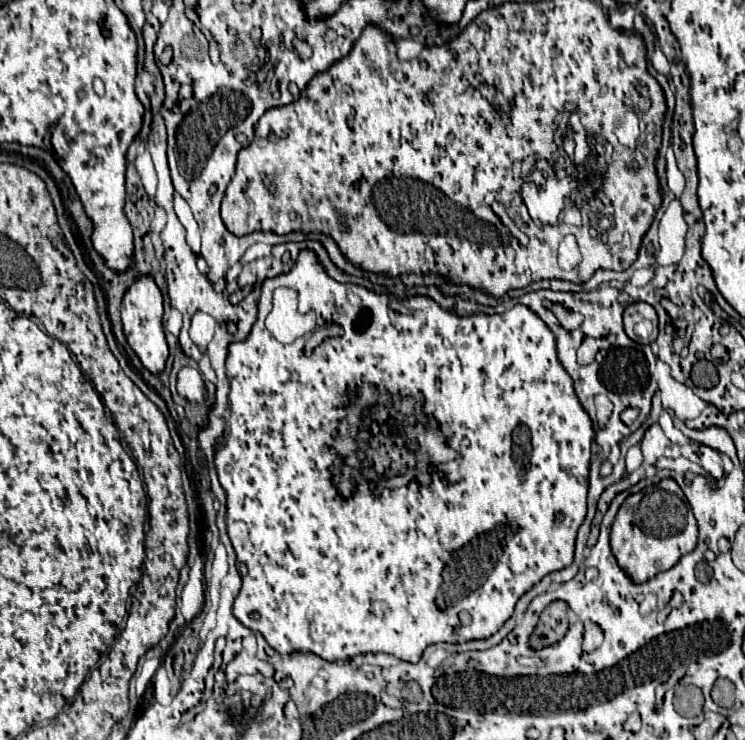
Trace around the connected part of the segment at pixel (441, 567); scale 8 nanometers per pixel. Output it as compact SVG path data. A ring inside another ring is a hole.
M304 248L304 250L300 250L300 254L298 254L298 260L296 260L296 262L294 262L294 266L292 266L292 270L290 270L290 272L286 272L286 274L278 274L278 276L274 276L274 278L266 278L266 280L264 280L264 282L262 282L262 294L260 294L260 300L258 300L258 318L256 318L256 322L254 322L254 326L252 326L252 330L250 330L250 334L248 334L248 336L246 336L246 340L244 340L244 342L232 342L232 344L230 344L230 346L228 346L228 358L226 358L226 376L228 376L228 380L230 380L230 394L228 394L228 404L230 404L230 418L228 418L228 432L226 432L226 436L222 436L222 438L220 438L220 440L218 440L218 442L216 442L216 444L214 444L214 464L216 464L216 472L218 472L218 480L220 480L220 486L222 486L222 488L224 488L224 492L226 492L226 526L228 526L228 536L230 536L230 542L232 542L232 546L234 546L234 550L236 550L236 560L238 560L238 562L240 562L240 564L236 564L236 568L238 568L238 572L240 572L240 576L242 576L242 588L240 588L240 594L238 594L238 598L236 598L236 600L234 600L234 616L236 616L236 618L238 618L238 620L240 620L240 622L242 622L242 624L244 624L244 626L248 626L248 628L252 628L252 630L256 630L256 632L260 632L260 634L262 634L262 636L264 636L264 638L266 638L266 642L268 642L268 644L270 644L270 646L272 646L272 648L274 648L274 650L278 650L278 652L280 652L280 654L294 654L294 652L312 652L312 654L316 654L316 656L320 656L320 658L324 658L324 660L328 660L328 662L338 662L338 660L348 660L348 658L352 658L352 656L356 656L356 654L376 654L376 652L386 652L386 654L392 654L392 656L396 656L396 658L400 658L400 660L406 660L406 662L418 662L418 660L420 660L420 658L422 658L422 652L424 652L424 650L426 650L426 646L430 646L430 644L438 644L438 642L450 642L450 644L456 644L456 642L468 642L468 640L484 640L484 638L490 638L490 636L492 636L492 634L494 634L494 632L498 632L498 630L500 630L500 626L502 626L502 624L504 624L504 622L506 622L506 620L508 620L508 618L510 618L510 616L512 616L512 612L514 612L514 606L516 606L516 602L518 602L518 600L520 600L520 596L522 596L522 594L524 594L524 592L528 592L528 590L530 590L530 588L532 588L532 586L534 586L534 584L538 584L538 582L540 582L540 580L542 580L542 578L544 578L544 576L546 576L546 574L550 574L550 572L556 572L556 570L562 570L562 568L566 568L566 566L570 566L570 564L572 564L572 558L574 558L574 540L576 540L576 532L578 532L578 528L580 528L580 524L582 524L582 522L584 522L584 519L585 519L585 516L586 516L586 492L588 492L588 468L590 468L590 446L592 446L592 440L594 440L594 428L592 428L592 420L590 420L590 416L588 416L588 412L586 412L586 410L584 410L584 408L582 408L582 404L580 404L580 400L578 400L578 396L576 396L576 392L574 392L574 382L572 382L572 378L570 378L570 374L568 374L568 372L566 372L566 370L564 370L564 366L562 366L562 364L560 364L560 360L558 360L558 356L556 356L556 338L554 338L554 334L552 334L552 330L550 330L550 328L548 328L548 326L546 326L546 324L544 324L544 322L542 322L542 320L540 320L540 318L538 318L538 314L536 314L536 312L532 312L532 310L530 310L530 308L528 308L528 306L524 306L524 304L516 304L516 306L514 306L514 308L510 308L510 310L506 310L506 312L502 312L502 314L492 314L492 316L490 316L490 314L474 314L474 318L468 318L468 316L460 316L460 314L456 314L456 312L448 312L448 310L444 310L444 308L440 308L440 306L438 306L438 304L436 304L436 302L434 302L434 300L432 300L432 298L428 298L428 296L406 296L406 298L404 298L404 300L400 300L400 298L396 298L396 296L394 296L394 298L392 298L392 296L388 296L388 294L376 294L376 292L372 292L372 290L368 290L368 288L364 288L364 286L358 286L358 284L340 284L340 282L336 282L336 280L334 280L334 278L330 278L330 276L328 276L328 274L326 274L326 270L324 270L324 266L322 266L322 264L320 264L320 262L318 262L318 256L316 256L316 252L314 252L314 250L308 250L308 248ZM280 287L286 287L286 288L294 288L294 290L298 290L298 300L300 300L300 310L302 310L302 312L308 312L308 310L310 310L310 308L314 308L314 312L316 312L316 316L318 316L318 317L317 317L317 323L318 323L318 326L322 326L322 324L324 324L324 322L326 322L326 324L332 324L332 322L336 322L336 323L333 323L333 324L332 324L332 328L329 328L329 327L328 327L328 326L326 326L326 325L324 325L324 326L322 326L322 327L321 327L321 328L319 328L319 329L317 329L317 330L316 330L316 331L315 331L315 332L314 332L314 333L313 333L313 334L312 334L312 336L311 336L311 338L310 338L310 339L309 339L309 340L307 340L307 341L306 341L306 343L305 343L305 346L304 346L304 344L298 344L298 340L296 340L296 342L292 342L292 344L280 344L280 342L278 342L278 340L276 340L276 338L272 338L272 334L270 334L270 332L268 332L268 330L266 330L266 326L264 326L264 318L266 318L266 314L268 314L268 312L270 312L270 308L272 308L272 298L273 298L273 293L274 293L274 290L275 290L275 289L276 289L276 288L280 288ZM362 380L368 380L368 382L374 382L374 384L382 384L382 388L376 388L376 396L375 396L375 394L374 394L374 392L373 392L373 390L372 390L372 384L369 384L369 383L364 383L364 384L363 384L363 386L361 386L361 387L360 387L360 388L359 388L359 389L358 389L358 390L357 390L357 391L354 391L354 390L351 390L351 389L348 389L348 390L347 390L347 391L346 391L346 392L345 392L345 394L346 394L346 395L347 395L347 396L351 396L351 395L352 395L352 394L355 394L355 393L356 393L356 394L357 394L357 395L358 395L358 398L357 398L357 401L356 401L356 402L355 402L355 404L354 404L354 405L353 405L353 404L352 404L352 403L351 403L351 402L350 402L350 404L349 404L349 407L350 407L350 408L358 408L358 422L356 422L356 428L358 428L358 438L356 438L356 458L358 458L358 460L360 460L360 462L364 462L364 464L362 464L362 466L358 466L358 470L360 470L360 472L362 472L362 474L368 474L368 480L370 480L370 482L372 482L372 484L374 484L374 486L376 486L376 488L398 488L398 486L404 486L404 480L408 480L408 472L410 472L410 470L412 470L412 472L414 472L414 470L416 470L416 466L417 466L417 468L418 468L418 470L419 470L419 475L420 475L420 476L421 476L421 475L423 475L423 473L422 473L422 472L426 472L426 468L424 468L424 464L427 464L427 463L430 463L430 462L434 462L434 463L436 463L436 464L440 464L440 463L445 463L445 462L448 462L448 461L450 461L450 460L454 460L454 459L456 459L456 457L457 457L457 453L456 453L456 451L455 451L455 450L460 450L460 454L464 454L464 456L462 456L462 458L460 458L460 460L454 460L454 462L450 462L450 464L448 464L448 466L444 466L444 468L442 468L442 470L434 470L434 482L432 482L432 484L430 484L430 486L426 486L426 488L420 488L420 484L416 484L416 482L412 482L412 484L410 484L410 488L400 488L400 490L384 490L384 492L382 492L382 496L374 496L374 494L372 494L372 484L370 484L370 482L364 482L364 484L358 484L358 488L356 488L356 490L354 490L354 496L352 496L352 498L350 498L350 500L342 500L342 498L340 498L340 496L338 496L338 492L336 492L336 486L334 486L334 482L336 482L336 480L338 480L338 478L334 478L334 476L332 476L332 474L330 474L330 472L328 472L328 466L330 466L330 464L332 464L332 460L334 460L334 452L332 452L332 446L330 446L330 444L332 444L332 436L334 436L334 434L336 434L336 428L338 428L338 416L342 416L342 414L340 414L340 412L344 412L344 408L342 408L342 404L344 404L344 402L342 402L342 396L340 396L340 394L342 394L342 392L344 392L344 390L346 390L346 388L348 388L348 386L350 386L350 384L362 384ZM402 388L404 388L404 390L406 390L406 392L408 392L408 394L414 394L414 398L412 398L412 396L408 396L408 394L402 394L402 392L400 392L400 390L402 390ZM428 417L430 417L430 418L435 418L435 419L436 419L436 420L437 420L437 423L438 423L438 428L437 428L437 432L438 432L438 433L439 433L439 434L438 434L438 433L431 433L431 432L426 432L426 431L424 431L424 427L423 427L423 426L426 426L426 428L434 428L434 420L432 420L432 422L430 422L430 420L428 420ZM442 474L446 474L446 476L448 476L448 478L450 478L450 482L454 482L454 484L448 484L448 482L446 482L446 480L444 480L444 478L442 478ZM252 610L256 610L256 612L260 612L260 620L250 620L250 618L248 618L248 614L250 614L250 612L252 612ZM462 612L466 612L466 614L468 614L468 616L470 616L470 624L462 624L462 620L460 620L460 614L462 614Z

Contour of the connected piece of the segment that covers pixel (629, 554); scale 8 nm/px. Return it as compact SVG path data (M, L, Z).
M662 480L660 484L648 488L640 496L628 496L618 510L610 532L612 554L616 556L618 566L636 584L654 578L658 572L670 570L684 554L696 548L696 542L696 518L692 514L690 504L686 502L686 496L674 480Z

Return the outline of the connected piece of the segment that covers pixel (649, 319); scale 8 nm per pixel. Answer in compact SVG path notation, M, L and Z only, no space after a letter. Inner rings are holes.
M648 303L628 305L623 313L623 324L627 336L638 344L651 344L657 338L658 316Z

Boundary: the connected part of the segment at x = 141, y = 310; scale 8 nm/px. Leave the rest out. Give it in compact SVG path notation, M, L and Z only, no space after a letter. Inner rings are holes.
M150 276L136 280L130 286L130 290L124 294L122 324L124 324L124 334L128 338L128 344L138 354L142 364L152 374L160 374L168 359L168 344L164 338L164 328L162 328L162 294Z

